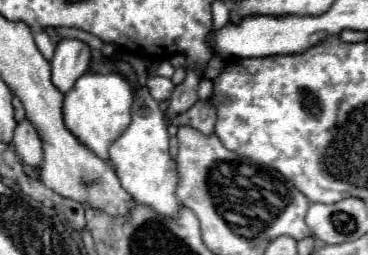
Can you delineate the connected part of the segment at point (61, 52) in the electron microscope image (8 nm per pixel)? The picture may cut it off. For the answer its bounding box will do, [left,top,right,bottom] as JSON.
[50,38,92,94]

